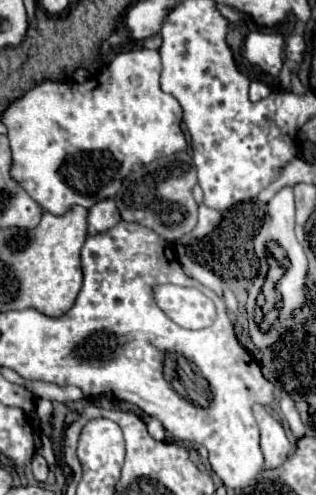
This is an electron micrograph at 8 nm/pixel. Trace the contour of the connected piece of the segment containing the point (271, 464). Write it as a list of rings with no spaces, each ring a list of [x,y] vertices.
[[[255,404],[253,414],[261,428],[261,450],[265,456],[265,470],[275,470],[287,460],[293,444],[287,440],[283,424],[271,412],[267,412],[265,406]]]

